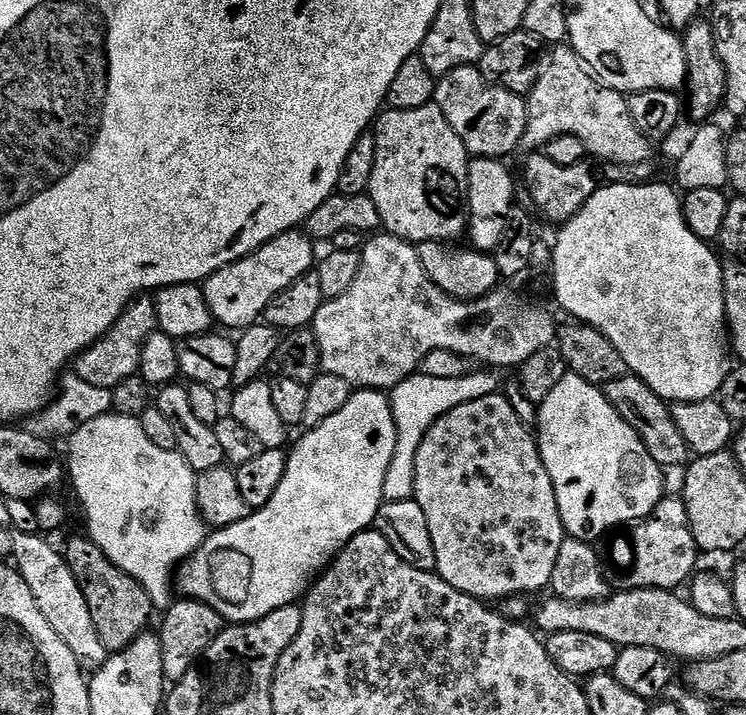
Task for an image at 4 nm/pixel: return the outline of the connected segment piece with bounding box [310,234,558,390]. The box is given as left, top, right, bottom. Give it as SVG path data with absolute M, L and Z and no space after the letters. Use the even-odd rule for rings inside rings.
M373 235L360 252L360 269L358 278L354 278L354 286L350 286L342 298L325 300L316 320L310 325L312 333L318 338L321 369L338 378L346 378L346 382L350 382L356 390L391 390L398 387L406 378L420 372L420 364L430 350L450 350L473 362L481 360L484 363L481 365L493 369L519 369L530 354L553 347L558 336L558 324L552 321L546 309L531 304L526 297L504 287L508 286L497 287L483 298L484 308L479 308L481 305L476 302L457 300L444 293L427 276L417 245L399 240L397 236Z

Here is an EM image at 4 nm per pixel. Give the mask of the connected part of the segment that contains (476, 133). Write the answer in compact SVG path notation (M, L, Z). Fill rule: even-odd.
M479 67L459 68L450 74L439 77L436 82L434 102L442 110L442 114L446 114L446 122L450 122L450 126L454 126L454 134L458 134L458 138L462 138L469 157L508 158L512 151L517 151L520 148L522 138L526 134L527 99L506 90L500 84L490 84L488 79L480 72Z

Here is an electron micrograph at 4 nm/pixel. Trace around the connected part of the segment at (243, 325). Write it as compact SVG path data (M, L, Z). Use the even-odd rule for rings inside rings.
M304 230L283 232L278 238L266 242L256 252L251 252L233 264L227 264L213 276L203 281L206 306L210 306L210 314L217 325L225 324L228 328L243 330L252 327L263 317L270 302L286 286L298 282L308 272L313 271L317 263L317 245Z

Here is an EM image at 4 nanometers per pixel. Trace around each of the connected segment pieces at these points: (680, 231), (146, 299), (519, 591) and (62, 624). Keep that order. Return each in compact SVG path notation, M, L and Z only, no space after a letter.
M671 183L668 184L608 184L597 187L594 195L588 199L586 206L578 214L568 219L568 223L559 229L554 239L552 250L552 288L556 291L556 300L569 312L573 321L588 324L597 328L610 342L614 342L614 350L622 354L629 373L637 376L654 394L669 402L698 402L713 399L719 393L722 382L730 371L730 337L728 335L728 319L726 318L726 302L724 301L724 269L722 260L712 253L713 245L707 240L700 240L684 217L682 196Z
M145 294L132 301L128 308L110 326L110 330L98 342L90 345L81 356L74 361L75 375L86 378L94 386L116 388L118 382L126 382L126 378L137 375L142 362L142 346L146 346L146 338L159 329L156 302L151 295Z
M497 394L478 398L474 402L466 402L462 406L454 406L450 414L438 418L434 426L422 438L422 446L418 446L418 454L414 462L415 500L426 513L426 523L430 525L430 542L434 542L434 558L436 559L437 576L442 577L454 590L462 594L470 594L475 600L496 602L507 601L509 598L524 598L527 592L540 592L547 589L554 578L554 566L558 563L558 554L562 551L562 542L566 539L564 523L558 510L558 498L554 494L554 482L550 482L550 474L540 457L540 445L533 429L514 414L514 406L510 406L507 395Z
M16 532L13 537L12 556L16 559L14 567L26 586L30 586L30 594L34 594L38 610L42 610L46 622L50 622L54 634L58 634L58 638L62 638L62 642L70 646L70 654L74 654L85 673L96 672L107 662L110 653L106 646L102 646L102 638L98 638L90 606L86 606L86 594L82 594L82 586L78 586L78 578L74 578L74 570L70 570L63 551L48 541L51 539L40 534Z

